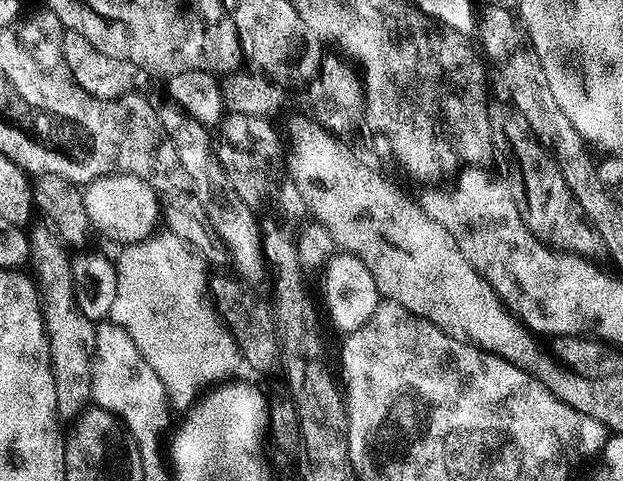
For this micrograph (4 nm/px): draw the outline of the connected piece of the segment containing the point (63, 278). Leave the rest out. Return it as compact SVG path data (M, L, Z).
M33 224L28 233L30 273L36 283L36 292L40 294L44 334L48 336L56 412L61 418L74 419L92 401L92 340L96 338L96 331L93 322L82 315L76 302L69 250L64 250L60 242L63 240L47 224L39 224Z

